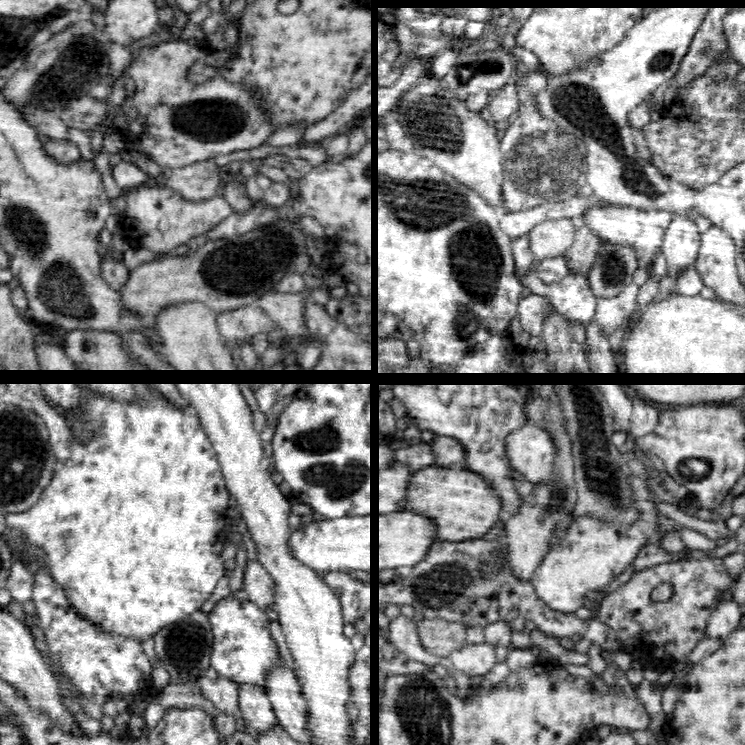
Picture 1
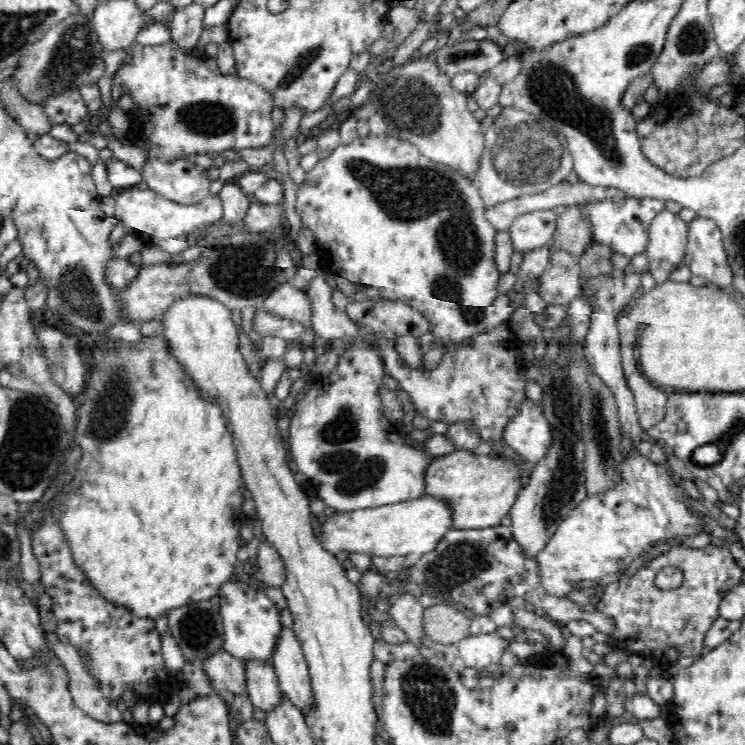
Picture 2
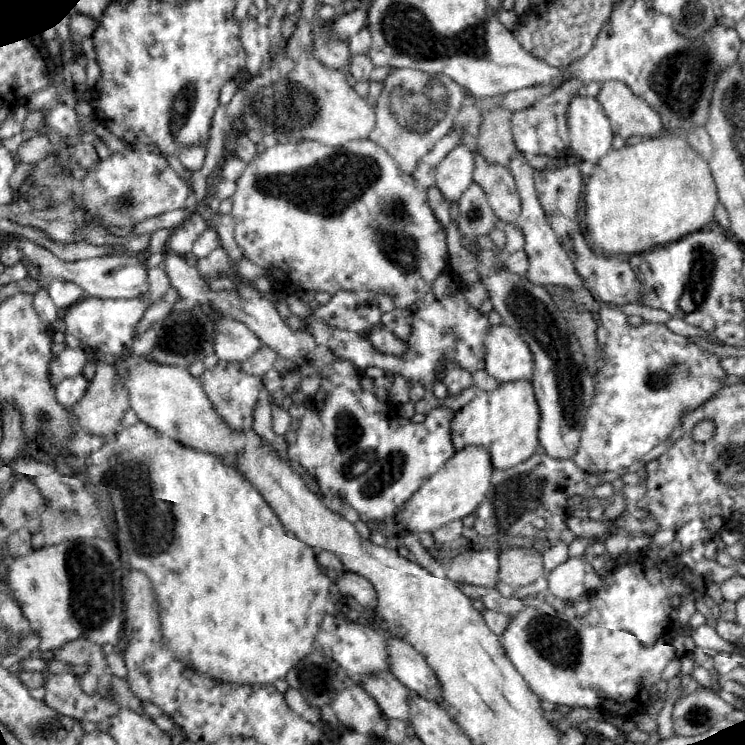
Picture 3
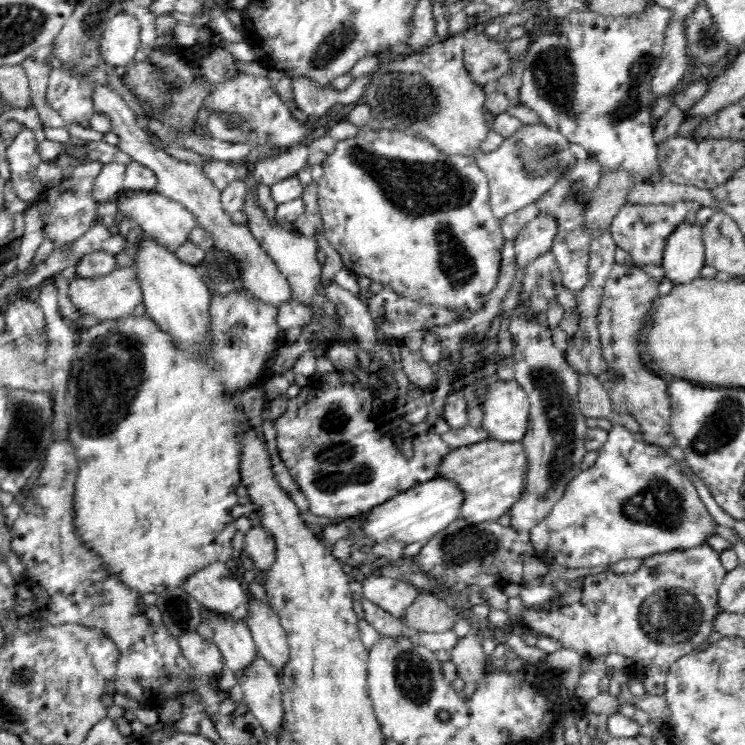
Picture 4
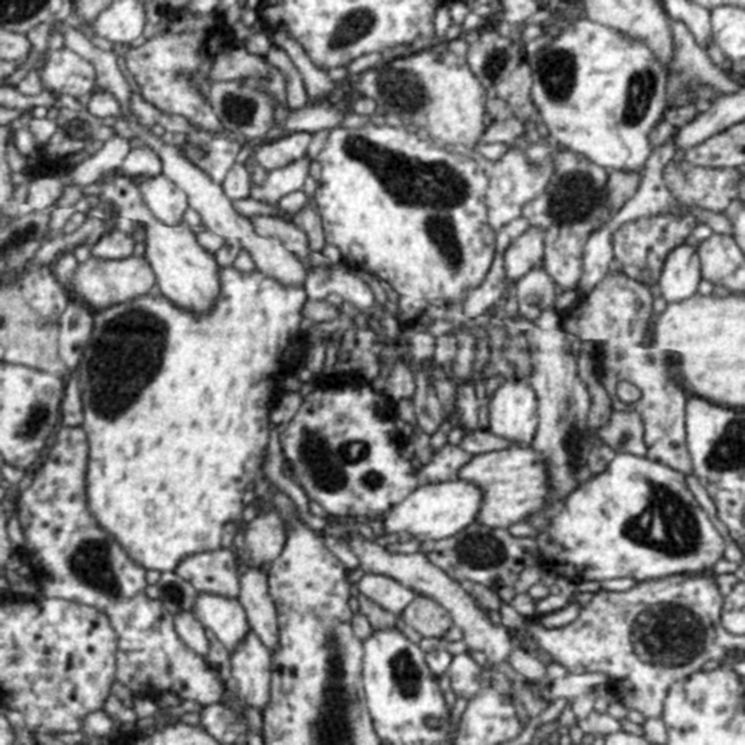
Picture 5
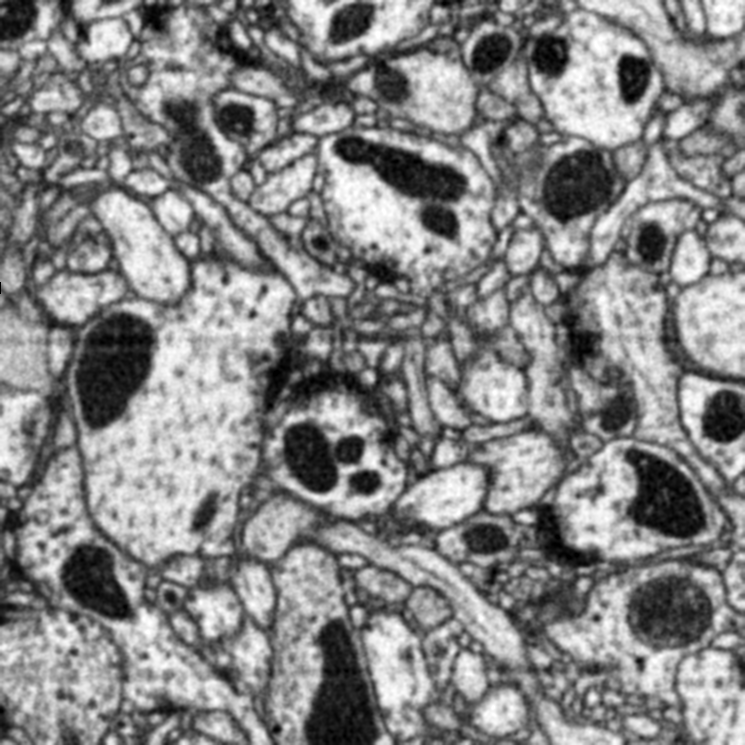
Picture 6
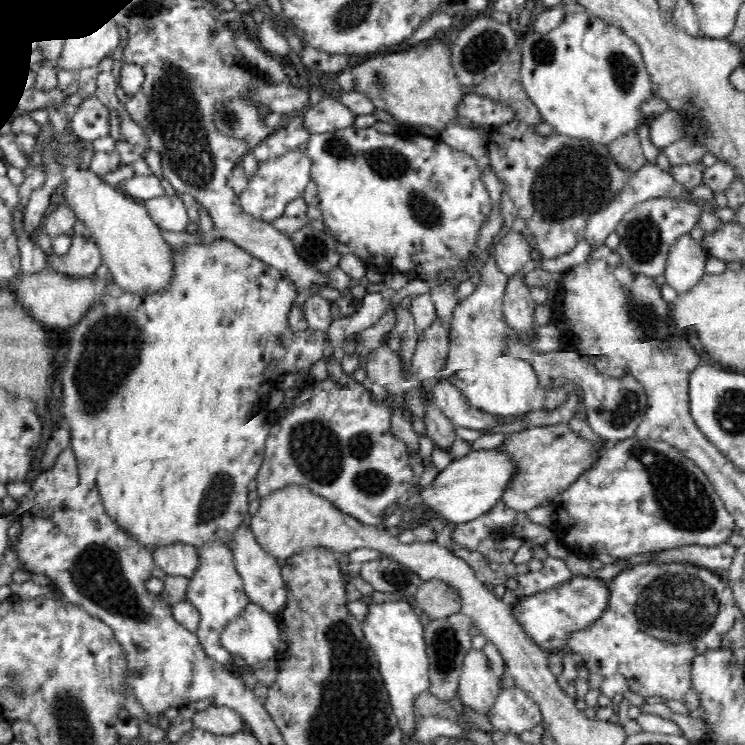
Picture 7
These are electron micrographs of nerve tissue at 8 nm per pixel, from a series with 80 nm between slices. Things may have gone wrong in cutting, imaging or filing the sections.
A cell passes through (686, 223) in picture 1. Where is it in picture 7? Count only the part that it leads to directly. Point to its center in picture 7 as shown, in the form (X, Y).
(687, 263)

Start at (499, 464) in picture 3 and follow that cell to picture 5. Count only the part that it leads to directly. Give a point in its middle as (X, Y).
(515, 482)

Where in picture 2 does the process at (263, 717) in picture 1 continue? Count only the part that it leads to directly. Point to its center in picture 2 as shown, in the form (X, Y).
(265, 692)

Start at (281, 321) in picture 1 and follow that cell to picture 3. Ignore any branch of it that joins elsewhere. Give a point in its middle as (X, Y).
(235, 341)

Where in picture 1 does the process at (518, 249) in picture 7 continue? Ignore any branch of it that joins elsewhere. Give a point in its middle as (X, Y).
(553, 239)

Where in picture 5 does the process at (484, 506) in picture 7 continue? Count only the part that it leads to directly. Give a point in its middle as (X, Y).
(433, 512)

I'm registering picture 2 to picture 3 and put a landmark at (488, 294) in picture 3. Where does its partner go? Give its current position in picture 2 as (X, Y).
(531, 360)

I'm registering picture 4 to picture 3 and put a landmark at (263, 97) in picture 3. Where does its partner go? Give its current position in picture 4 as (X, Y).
(399, 84)

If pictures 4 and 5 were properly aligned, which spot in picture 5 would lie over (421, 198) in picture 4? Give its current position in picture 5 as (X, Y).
(418, 199)

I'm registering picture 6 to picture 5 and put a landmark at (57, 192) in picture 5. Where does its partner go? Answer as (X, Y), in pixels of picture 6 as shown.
(60, 214)

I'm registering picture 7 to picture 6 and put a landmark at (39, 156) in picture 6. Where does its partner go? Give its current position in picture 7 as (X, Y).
(31, 158)

